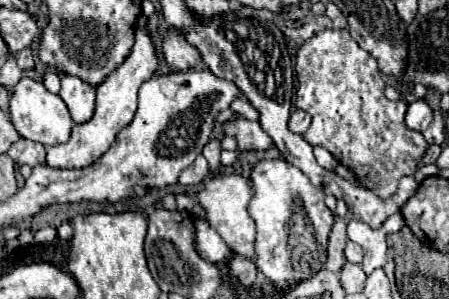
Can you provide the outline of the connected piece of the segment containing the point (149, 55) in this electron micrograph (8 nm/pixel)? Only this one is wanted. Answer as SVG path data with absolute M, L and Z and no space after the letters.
M144 27L136 29L136 43L132 47L132 53L126 57L126 61L112 73L108 79L96 87L96 111L94 117L88 123L74 125L72 127L72 137L70 141L62 145L48 147L46 151L46 163L56 169L80 169L90 163L94 163L98 157L102 157L108 147L114 143L116 133L128 125L136 113L136 99L138 99L138 89L144 81L148 81L158 69L158 55L156 47L150 39L150 33Z

